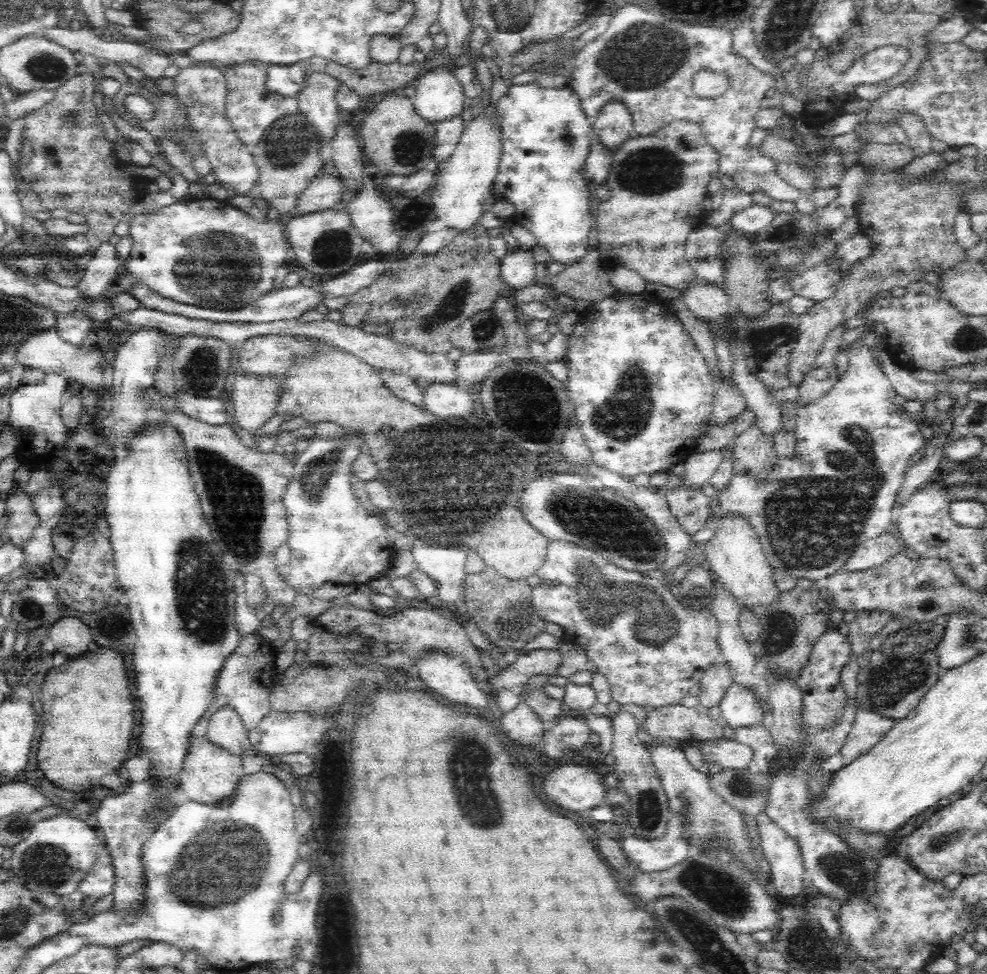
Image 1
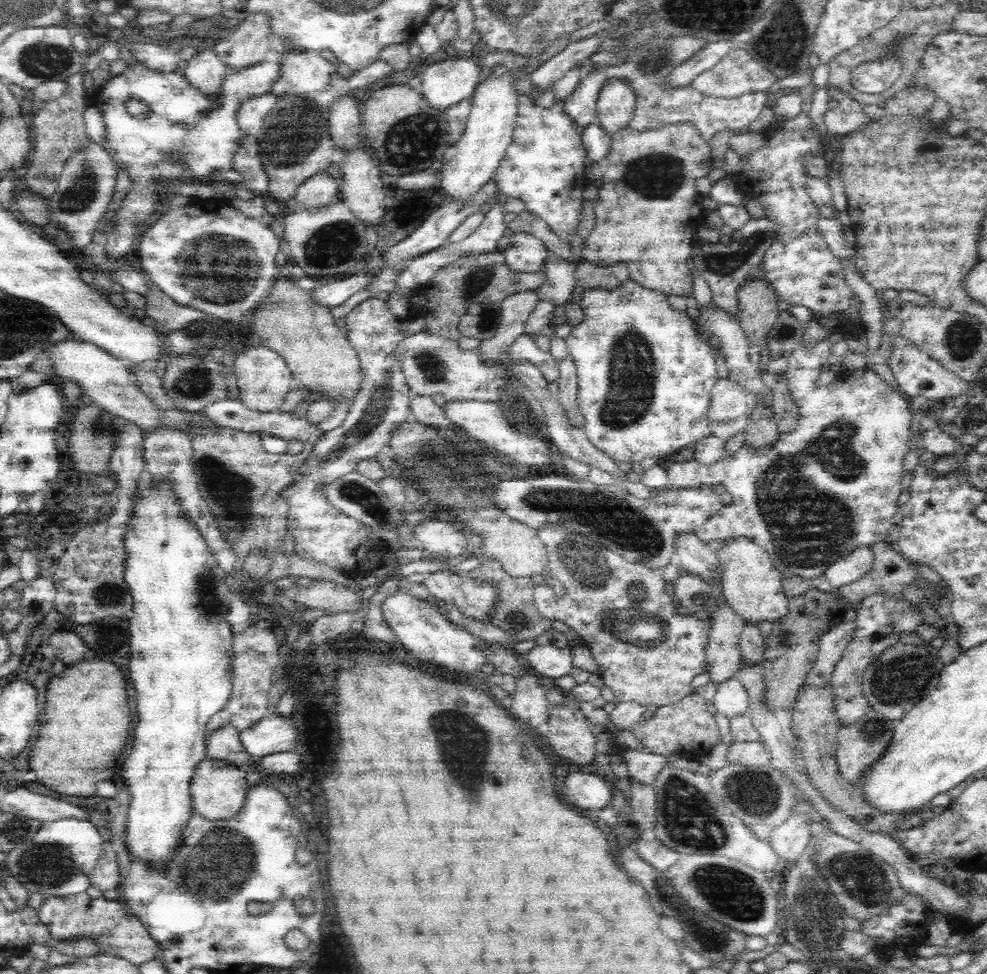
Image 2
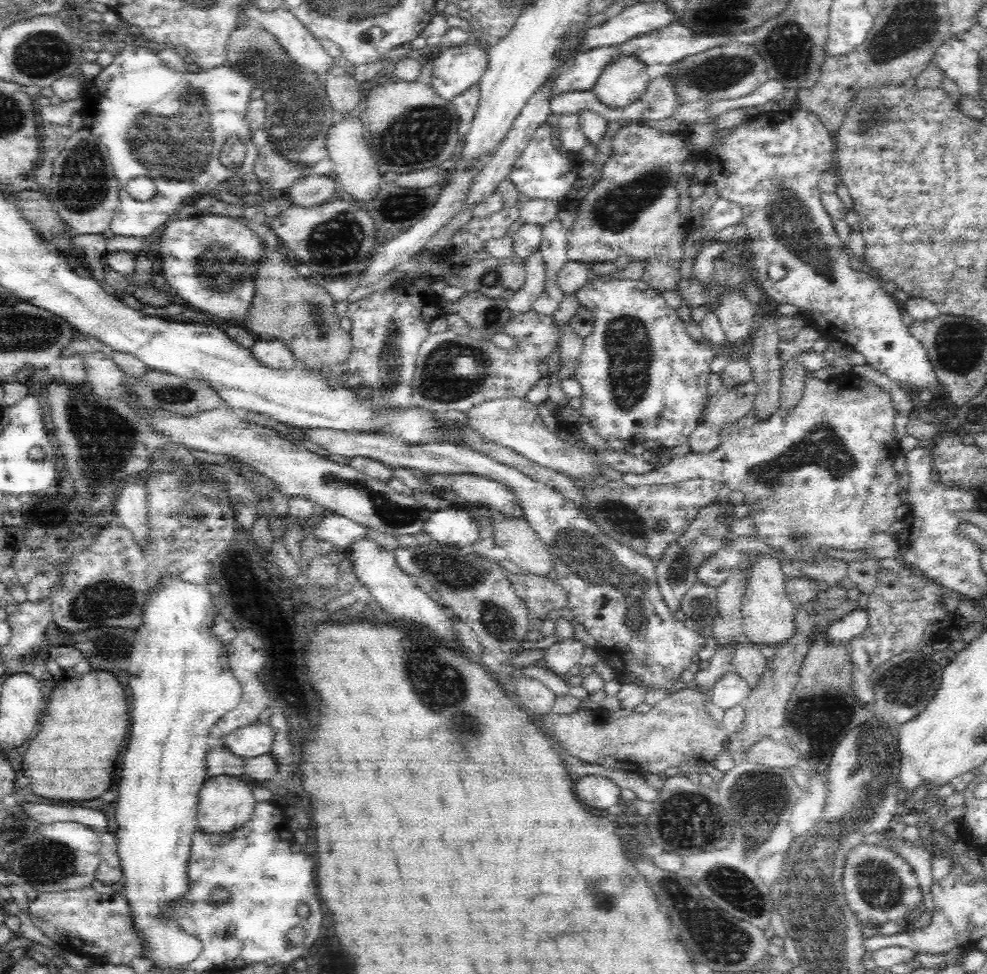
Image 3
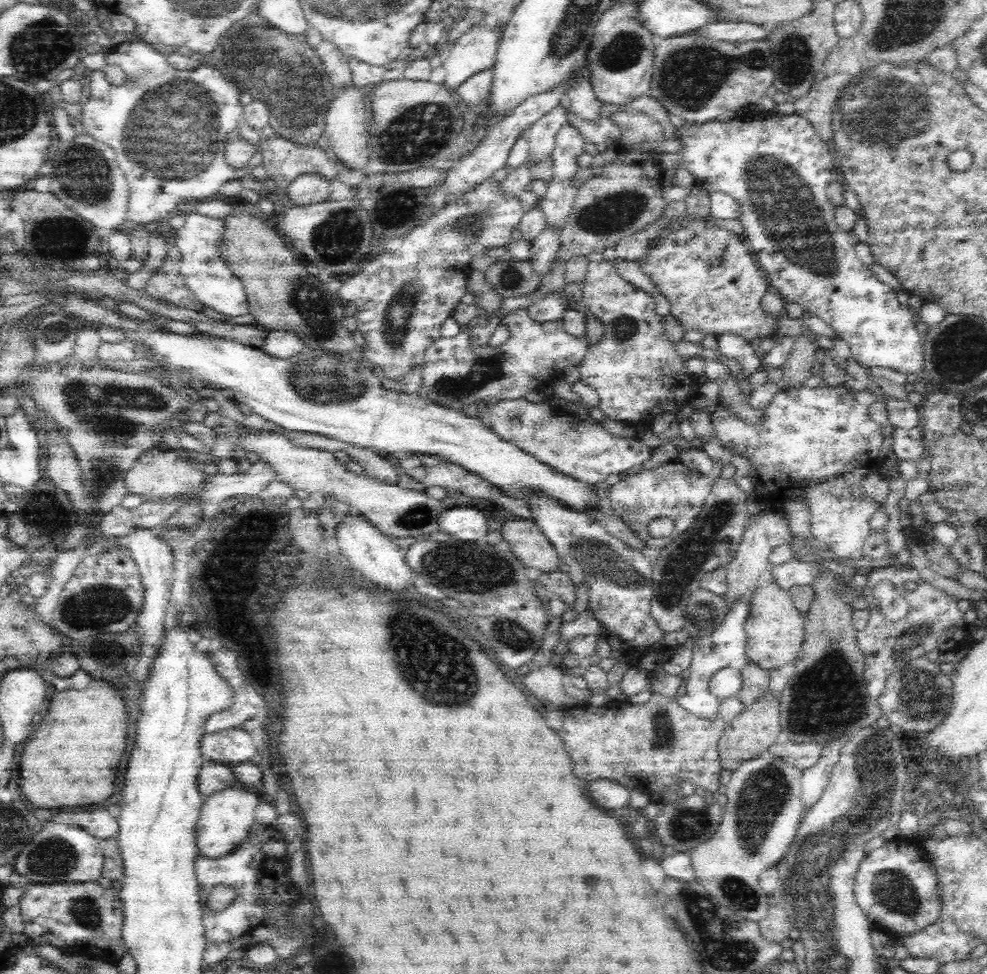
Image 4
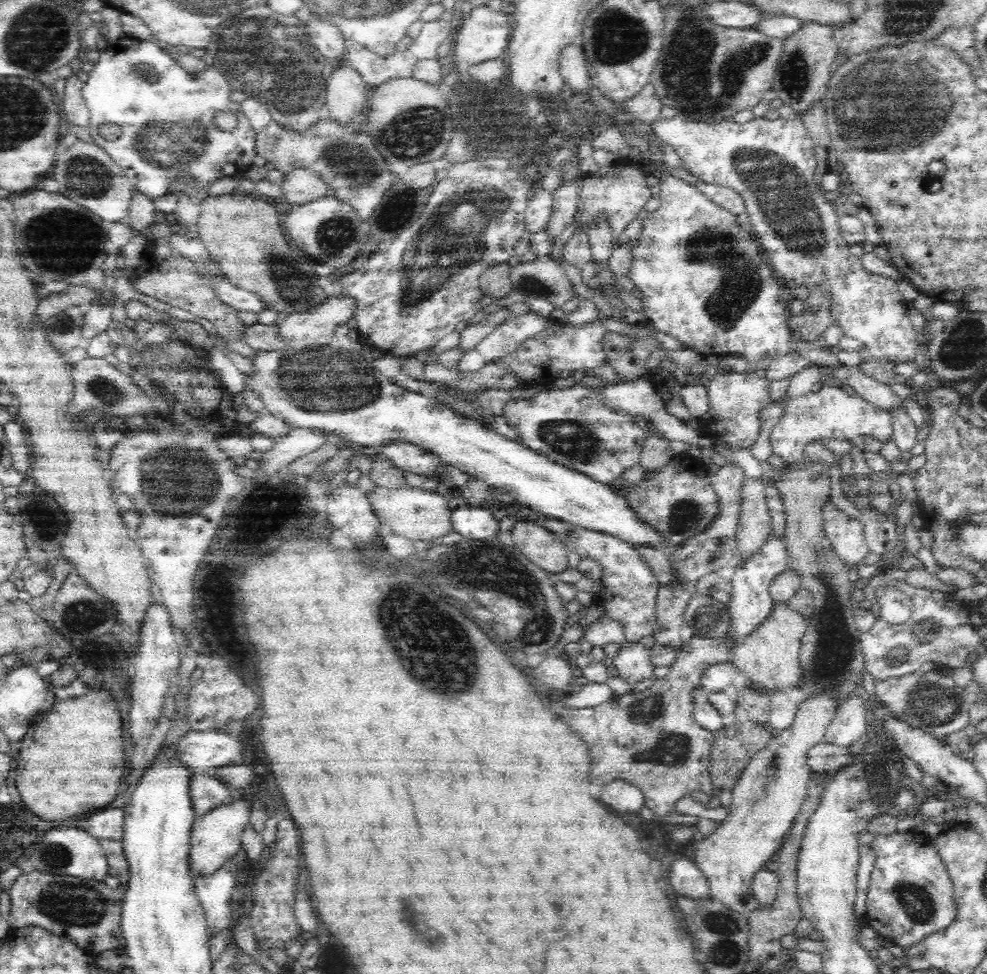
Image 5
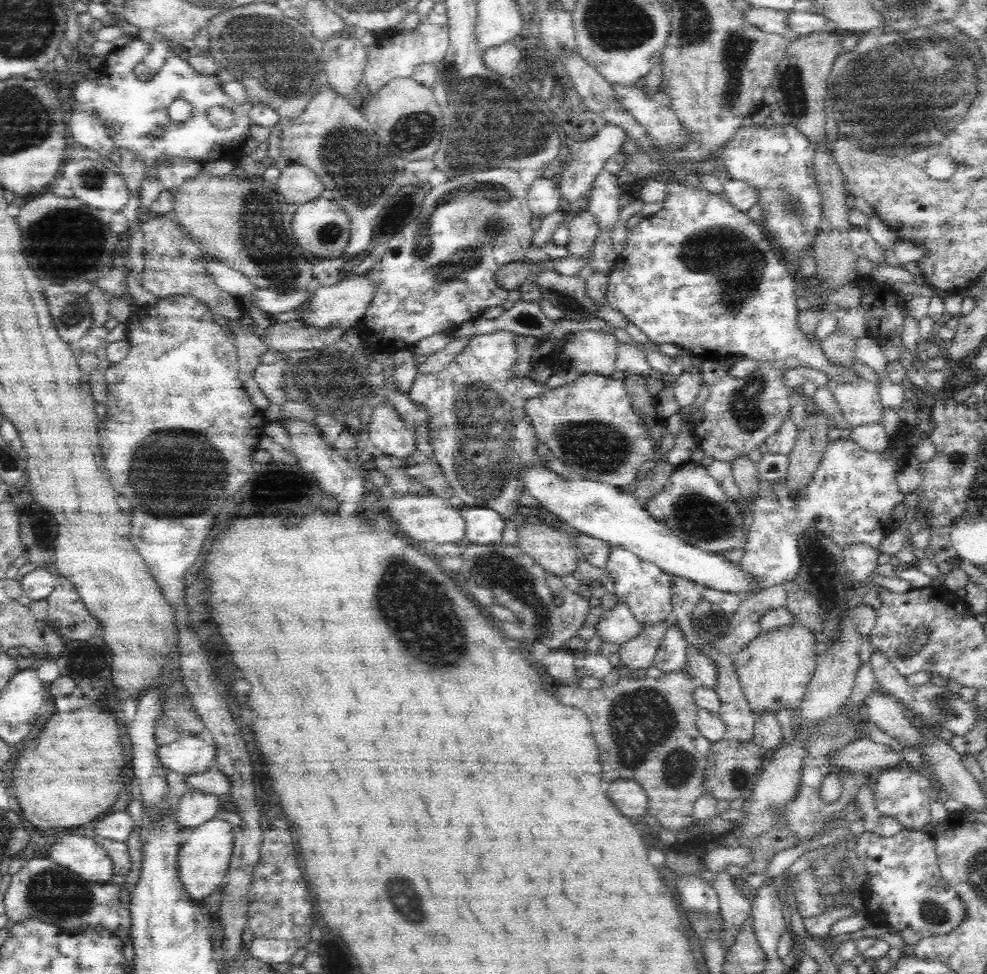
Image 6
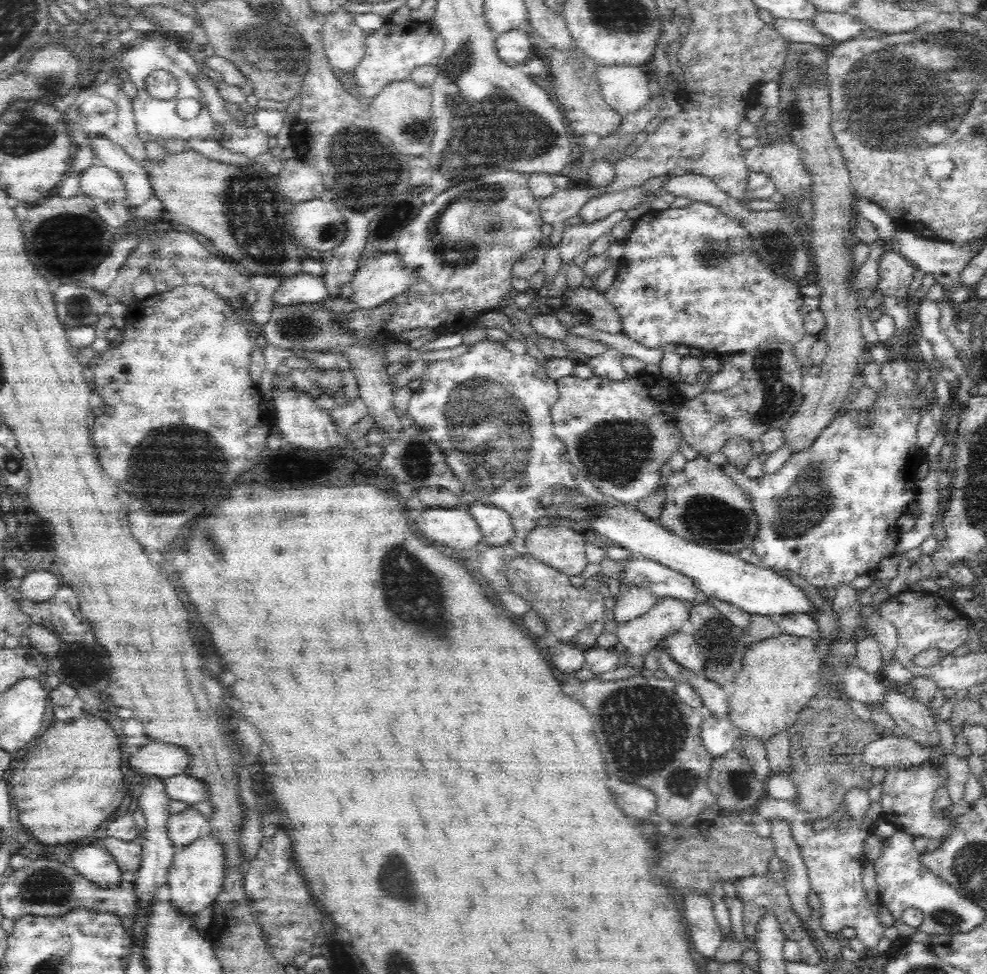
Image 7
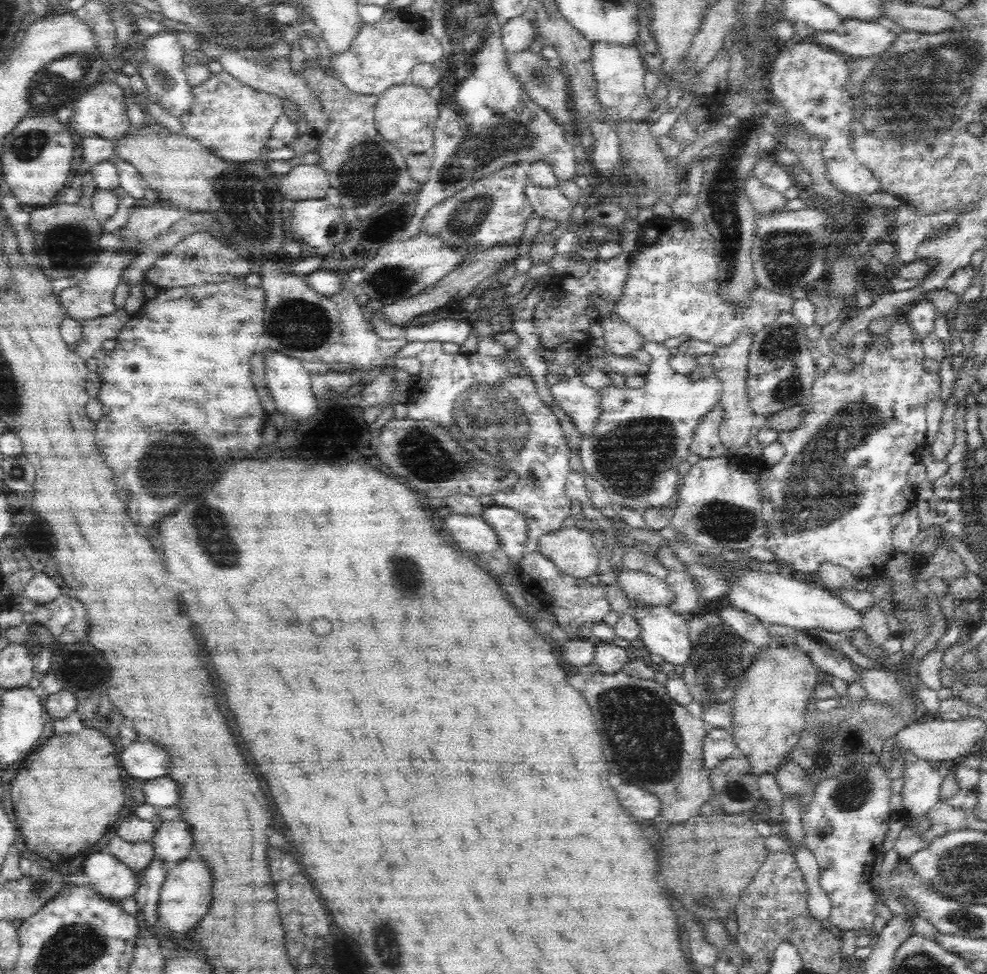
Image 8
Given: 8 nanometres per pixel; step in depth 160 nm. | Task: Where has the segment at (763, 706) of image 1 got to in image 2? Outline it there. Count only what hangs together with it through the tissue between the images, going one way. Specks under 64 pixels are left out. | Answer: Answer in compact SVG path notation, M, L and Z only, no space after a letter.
M737 676L717 687L716 696L712 702L718 709L718 713L729 720L749 713L749 697Z

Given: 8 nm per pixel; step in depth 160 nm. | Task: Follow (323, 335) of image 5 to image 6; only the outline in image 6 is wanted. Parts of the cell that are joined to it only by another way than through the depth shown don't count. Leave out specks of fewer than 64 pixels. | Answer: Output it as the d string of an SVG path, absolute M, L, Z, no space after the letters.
M363 275L343 279L334 286L314 286L312 296L304 305L300 321L306 329L358 329L373 296L372 285Z

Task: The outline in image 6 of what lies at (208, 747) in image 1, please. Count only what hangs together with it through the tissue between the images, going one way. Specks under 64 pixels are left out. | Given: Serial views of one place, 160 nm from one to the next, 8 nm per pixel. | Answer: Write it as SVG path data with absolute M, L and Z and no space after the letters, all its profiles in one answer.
M214 816L200 826L189 829L186 833L186 843L181 846L178 853L179 879L182 881L186 892L199 902L206 898L218 884L224 882L223 878L228 872L234 846L235 826L232 823Z

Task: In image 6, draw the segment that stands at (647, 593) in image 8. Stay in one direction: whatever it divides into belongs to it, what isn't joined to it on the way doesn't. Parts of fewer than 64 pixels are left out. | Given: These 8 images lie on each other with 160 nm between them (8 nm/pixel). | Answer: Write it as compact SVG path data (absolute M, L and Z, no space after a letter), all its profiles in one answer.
M618 603L607 611L602 611L599 621L595 624L595 636L600 638L603 644L622 646L630 642L636 636L640 636L644 626L632 615L632 611Z

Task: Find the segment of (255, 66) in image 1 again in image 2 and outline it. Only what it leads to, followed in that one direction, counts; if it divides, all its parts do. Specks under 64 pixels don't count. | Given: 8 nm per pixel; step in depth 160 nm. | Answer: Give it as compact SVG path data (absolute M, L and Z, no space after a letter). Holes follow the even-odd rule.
M254 15L245 17L235 29L220 37L214 53L229 71L241 71L254 66L266 58L271 51L268 38L268 17ZM248 96L238 104L236 124L241 134L246 137L257 137L260 134L261 124L276 106L277 98Z

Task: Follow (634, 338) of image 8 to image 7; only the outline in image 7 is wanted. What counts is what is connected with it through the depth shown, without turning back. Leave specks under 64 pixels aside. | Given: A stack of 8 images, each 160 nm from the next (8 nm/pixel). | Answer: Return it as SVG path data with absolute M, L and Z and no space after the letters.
M582 284L574 288L568 286L560 299L562 309L578 316L580 324L610 334L620 333L623 328L618 311L607 302L602 293L597 292L595 286L585 287Z

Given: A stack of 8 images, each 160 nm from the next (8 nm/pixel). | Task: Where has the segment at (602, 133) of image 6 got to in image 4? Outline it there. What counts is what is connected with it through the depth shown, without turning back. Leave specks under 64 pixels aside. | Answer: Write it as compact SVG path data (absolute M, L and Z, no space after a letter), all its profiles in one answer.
M546 228L538 238L531 241L530 254L528 254L528 261L534 273L543 278L548 274L548 271L554 266L558 260L557 252L560 248L559 236L555 234L555 230Z

